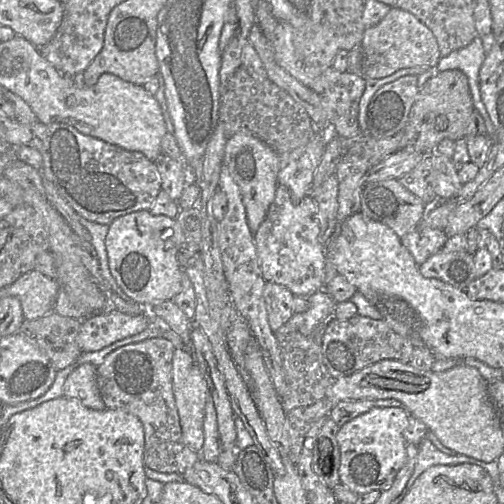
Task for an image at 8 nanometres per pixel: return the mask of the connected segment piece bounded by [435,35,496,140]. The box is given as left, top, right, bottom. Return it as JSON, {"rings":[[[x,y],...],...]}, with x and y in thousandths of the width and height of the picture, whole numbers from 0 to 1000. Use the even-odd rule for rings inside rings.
{"rings":[[[946,69],[925,93],[901,99],[887,111],[873,113],[863,139],[883,141],[909,137],[925,149],[940,214],[958,236],[964,238],[968,262],[976,278],[980,278],[984,276],[984,256],[954,196],[952,183],[950,145],[962,111],[958,79]]]}

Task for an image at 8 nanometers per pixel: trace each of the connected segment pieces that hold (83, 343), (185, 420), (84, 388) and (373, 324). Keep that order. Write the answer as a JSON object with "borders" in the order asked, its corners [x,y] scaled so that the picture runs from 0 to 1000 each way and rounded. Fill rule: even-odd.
{"borders":[[[[214,613],[161,637],[151,681],[163,700],[190,698],[230,677],[280,661],[296,639],[288,621],[262,625]]],[[[347,692],[341,712],[341,766],[355,821],[361,875],[389,899],[399,899],[405,881],[405,823],[419,774],[391,714],[371,692]]],[[[169,720],[145,736],[125,764],[125,786],[155,792],[173,810],[202,815],[212,812],[192,764],[192,730]]],[[[706,627],[692,635],[657,633],[639,673],[645,724],[663,750],[687,748],[762,712],[812,720],[821,696],[819,683],[780,657],[758,633]]]]}

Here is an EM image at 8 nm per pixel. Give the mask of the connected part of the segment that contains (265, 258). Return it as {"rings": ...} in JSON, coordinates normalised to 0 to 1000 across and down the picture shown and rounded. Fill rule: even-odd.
{"rings":[[[552,365],[548,389],[538,405],[526,437],[504,464],[514,522],[524,554],[571,571],[585,587],[613,589],[645,565],[645,492],[635,478],[635,446],[631,409],[617,385],[603,391],[591,405],[579,397],[573,377]]]}

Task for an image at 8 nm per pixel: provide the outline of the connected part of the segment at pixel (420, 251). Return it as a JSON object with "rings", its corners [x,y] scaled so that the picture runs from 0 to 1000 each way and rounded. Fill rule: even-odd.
{"rings":[[[825,450],[796,470],[798,484],[812,496],[829,526],[873,498],[891,470],[869,454]]]}

